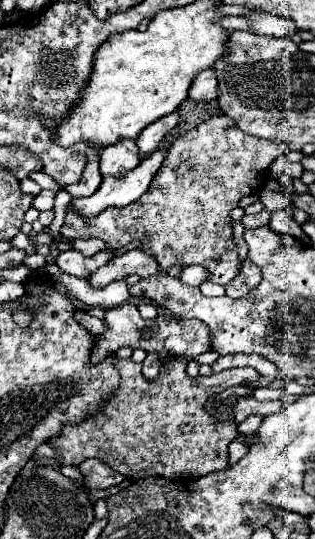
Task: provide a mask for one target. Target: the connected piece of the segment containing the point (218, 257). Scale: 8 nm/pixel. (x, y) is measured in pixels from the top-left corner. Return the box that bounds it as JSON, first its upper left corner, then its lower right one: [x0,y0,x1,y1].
[60,101,288,285]

